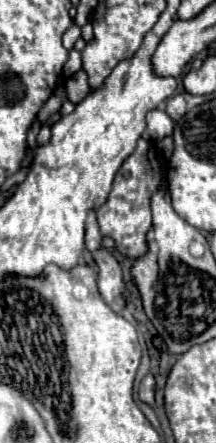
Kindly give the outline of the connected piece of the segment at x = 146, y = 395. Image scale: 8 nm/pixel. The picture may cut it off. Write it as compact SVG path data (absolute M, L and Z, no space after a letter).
M150 373L142 379L142 383L138 387L138 397L140 397L140 401L154 405L154 377Z

